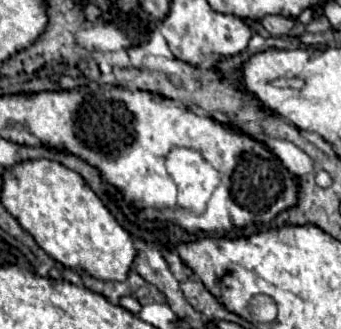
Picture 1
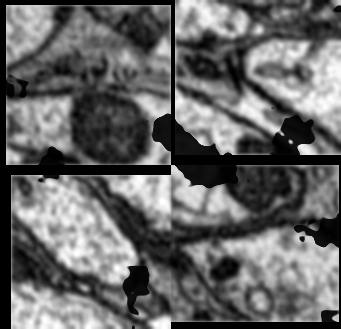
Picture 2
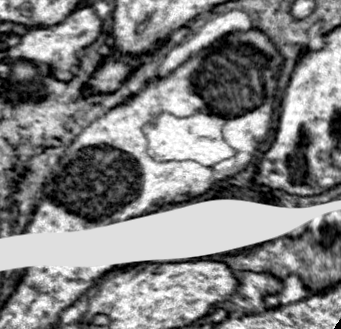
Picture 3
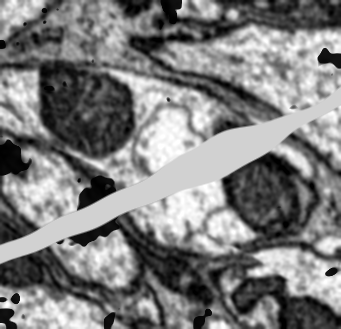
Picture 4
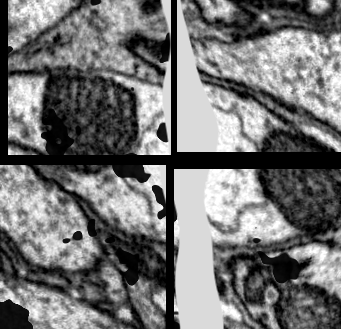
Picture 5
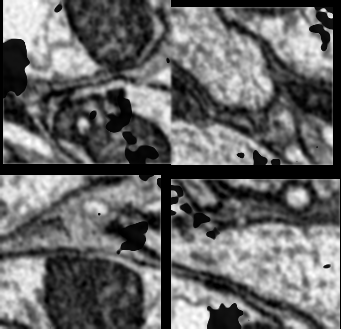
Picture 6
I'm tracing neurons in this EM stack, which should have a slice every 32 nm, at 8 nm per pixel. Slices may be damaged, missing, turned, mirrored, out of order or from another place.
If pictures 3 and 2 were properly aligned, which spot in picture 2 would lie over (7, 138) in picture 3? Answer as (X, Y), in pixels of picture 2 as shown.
(95, 32)

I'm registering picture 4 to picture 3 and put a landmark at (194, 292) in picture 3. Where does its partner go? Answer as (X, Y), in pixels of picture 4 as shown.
(98, 261)

